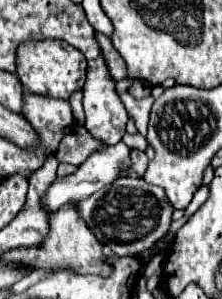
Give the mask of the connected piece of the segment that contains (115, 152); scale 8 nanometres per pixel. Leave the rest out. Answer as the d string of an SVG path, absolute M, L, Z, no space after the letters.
M119 142L119 144L115 144L115 146L103 146L101 150L93 152L93 154L79 166L77 172L73 172L71 176L65 176L65 178L57 178L57 180L49 186L49 190L41 196L43 208L45 208L47 212L57 212L57 210L59 210L63 204L67 204L67 202L79 202L79 200L89 198L91 194L95 194L95 192L101 190L103 186L111 184L111 182L121 174L119 164L125 162L125 160L129 160L129 148L127 148L123 142Z

